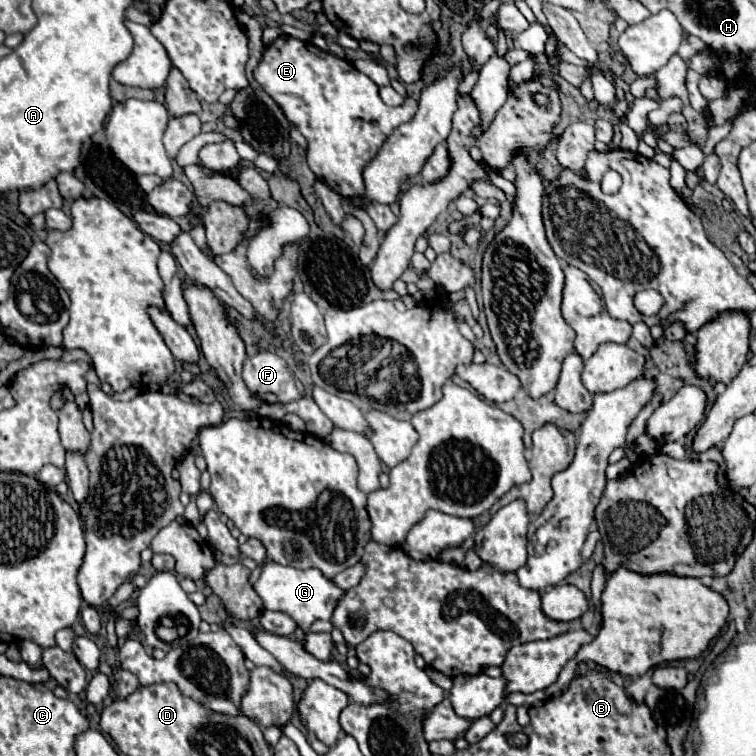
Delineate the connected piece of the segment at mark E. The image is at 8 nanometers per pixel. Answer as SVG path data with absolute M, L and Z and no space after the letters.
M282 34L274 44L270 44L264 50L260 64L254 70L254 78L280 104L280 108L284 110L288 120L306 138L306 142L308 142L306 156L308 156L310 170L316 174L316 178L320 182L324 182L328 188L332 188L334 192L338 192L344 198L360 196L360 192L364 192L362 172L364 172L368 160L372 160L372 156L376 156L376 152L380 150L380 144L384 144L384 140L402 122L412 120L412 116L416 114L416 108L418 108L418 102L412 96L406 96L402 106L384 104L382 98L378 96L378 86L366 74L358 72L348 60L342 60L342 58L318 48L312 42L302 42L302 40L296 40L286 34Z

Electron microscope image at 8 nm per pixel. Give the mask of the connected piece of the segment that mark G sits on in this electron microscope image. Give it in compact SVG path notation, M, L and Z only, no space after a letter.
M268 564L256 580L254 590L262 598L266 610L288 614L304 630L308 630L314 620L330 620L336 602L344 594L344 590L340 590L332 580L324 578L320 570L296 570L282 564Z

